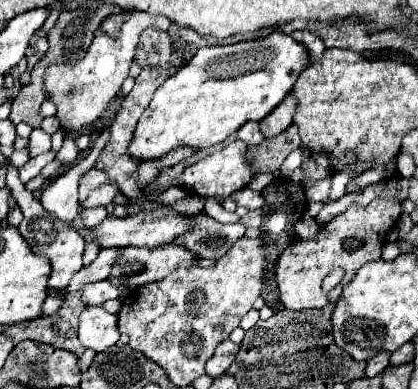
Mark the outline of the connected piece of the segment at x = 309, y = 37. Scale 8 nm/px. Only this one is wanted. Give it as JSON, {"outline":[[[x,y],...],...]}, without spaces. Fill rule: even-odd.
{"outline":[[[295,30],[291,36],[293,36],[295,40],[299,40],[301,44],[307,46],[311,62],[319,60],[319,56],[325,52],[325,44],[323,44],[323,40],[321,40],[315,32],[309,32],[309,30]]]}

